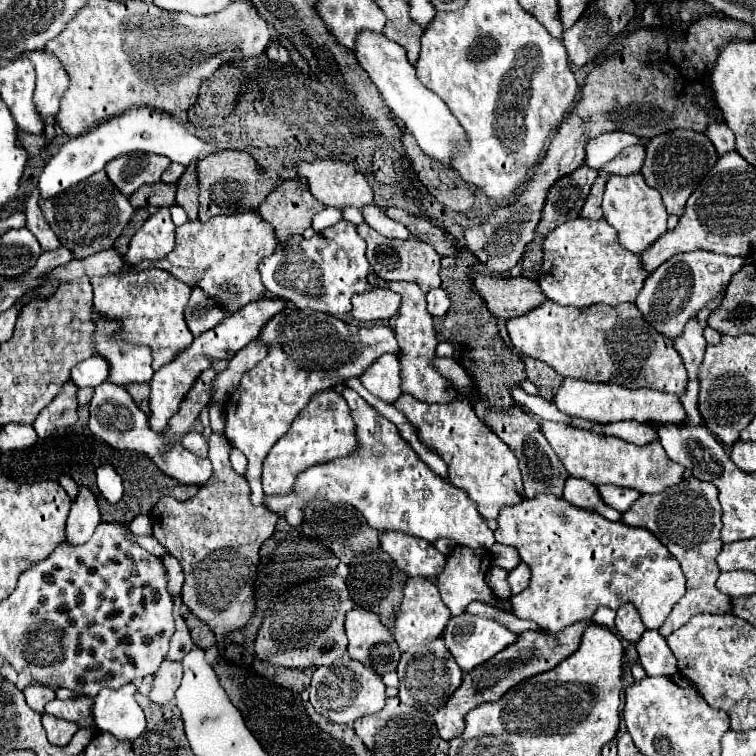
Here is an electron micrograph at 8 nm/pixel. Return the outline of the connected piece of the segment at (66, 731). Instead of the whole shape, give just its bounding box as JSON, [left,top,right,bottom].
[43,714,81,746]

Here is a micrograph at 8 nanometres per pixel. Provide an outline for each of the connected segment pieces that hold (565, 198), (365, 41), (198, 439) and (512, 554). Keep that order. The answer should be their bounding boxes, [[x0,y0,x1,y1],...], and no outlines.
[[537,166,597,238],[353,30,467,166],[181,430,207,458],[491,544,521,570]]

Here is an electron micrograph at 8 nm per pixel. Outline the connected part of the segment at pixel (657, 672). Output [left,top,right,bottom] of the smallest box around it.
[636,630,677,676]

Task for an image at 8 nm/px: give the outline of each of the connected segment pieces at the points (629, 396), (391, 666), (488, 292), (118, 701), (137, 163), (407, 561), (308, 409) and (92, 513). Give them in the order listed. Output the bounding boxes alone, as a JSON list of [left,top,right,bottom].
[[555,378,687,424],[345,608,401,676],[469,272,545,320],[93,686,145,740],[105,154,169,196],[379,532,445,580],[263,388,359,496],[65,486,101,544]]

